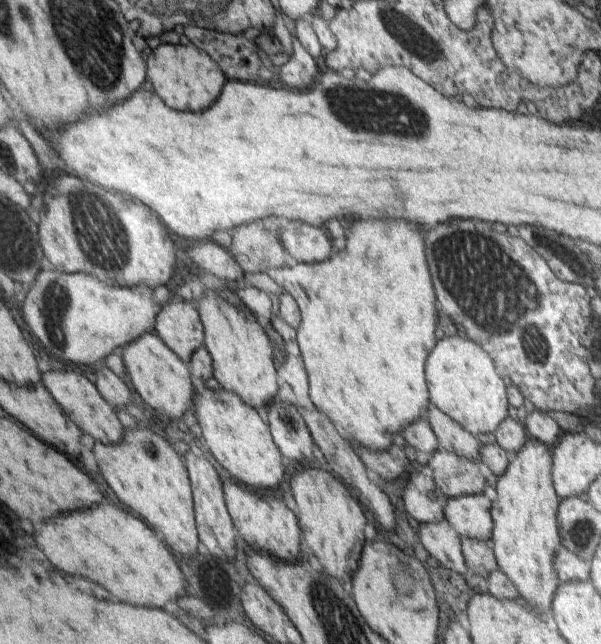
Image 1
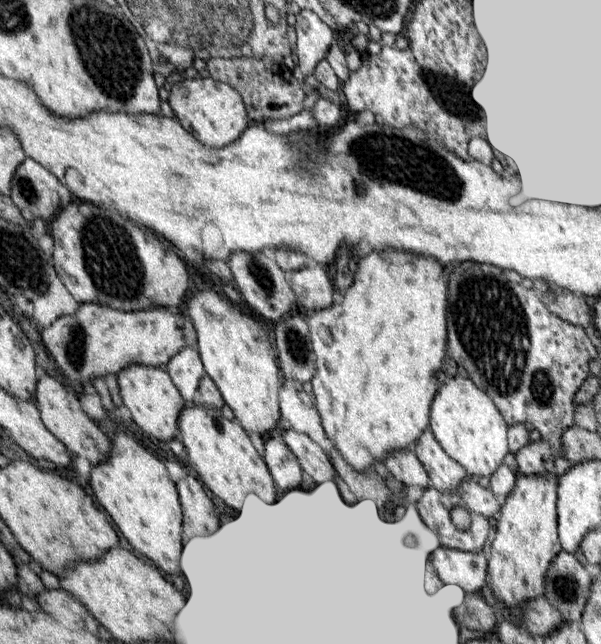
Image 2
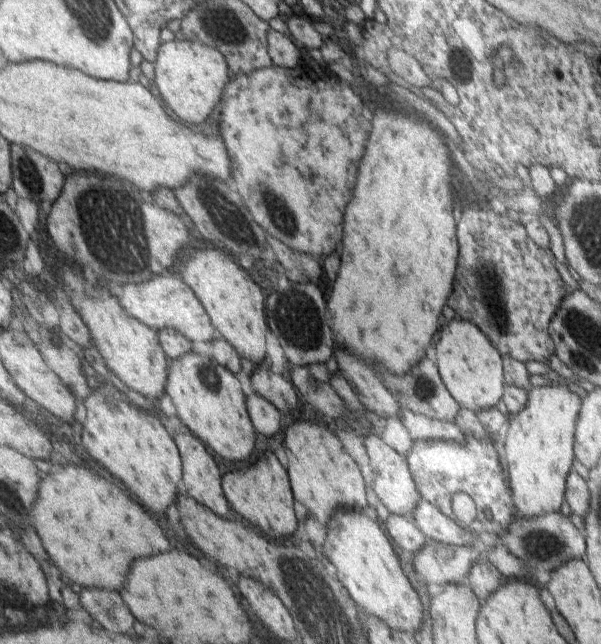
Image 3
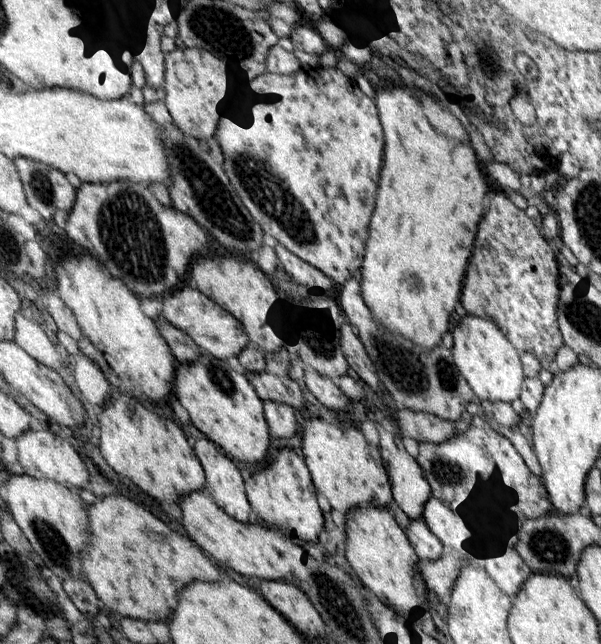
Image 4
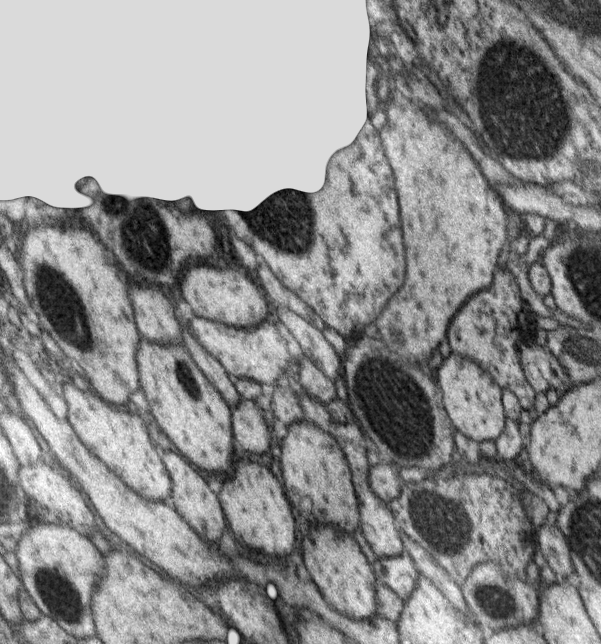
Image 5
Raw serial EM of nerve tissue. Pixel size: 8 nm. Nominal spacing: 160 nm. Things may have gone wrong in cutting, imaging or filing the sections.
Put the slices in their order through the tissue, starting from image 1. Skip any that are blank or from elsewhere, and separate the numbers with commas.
1, 2, 3, 4, 5

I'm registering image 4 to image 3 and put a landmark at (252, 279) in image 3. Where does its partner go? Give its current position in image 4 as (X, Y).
(266, 288)

